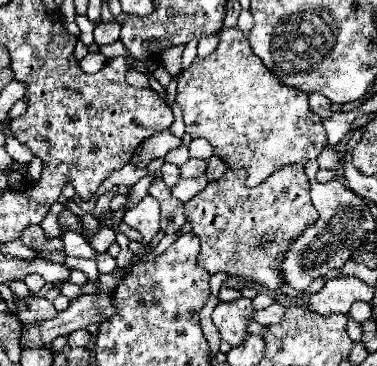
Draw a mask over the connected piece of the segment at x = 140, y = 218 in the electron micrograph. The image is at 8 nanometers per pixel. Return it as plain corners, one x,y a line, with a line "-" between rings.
150,194
144,196
136,206
124,212
124,222
130,228
138,230
144,242
150,242
160,230
160,208
156,204
156,198
152,198

